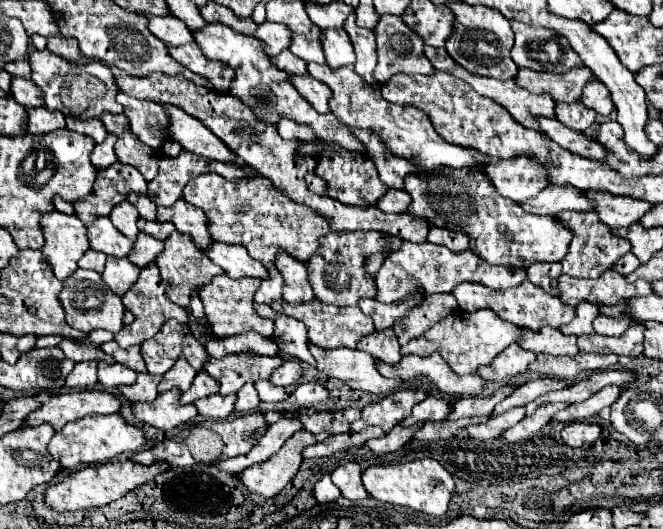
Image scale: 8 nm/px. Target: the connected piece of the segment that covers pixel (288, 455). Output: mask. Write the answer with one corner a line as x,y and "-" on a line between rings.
299,430
267,462
245,468
239,474
239,480
245,484
245,488
249,492
259,494
263,498
273,498
275,494
279,494
289,484
289,480
299,470
299,464
303,460
303,456
301,456
303,448
317,444
317,442
325,440
327,436
329,436
327,432
311,434
311,432

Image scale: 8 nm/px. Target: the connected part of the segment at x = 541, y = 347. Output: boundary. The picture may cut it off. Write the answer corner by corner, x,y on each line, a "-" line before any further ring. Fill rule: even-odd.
541,328
539,332
533,330
523,330
523,338
517,342
525,350
531,350
535,354
555,354
555,356
577,356
579,346
577,346
577,336
565,336
563,332
555,328

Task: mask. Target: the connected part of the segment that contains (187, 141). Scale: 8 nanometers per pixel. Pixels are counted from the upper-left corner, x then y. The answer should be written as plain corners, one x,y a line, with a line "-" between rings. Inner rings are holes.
163,106
163,108
167,110
167,114
171,114
169,136
171,140
179,142
183,150
211,158
211,160
219,160
219,162
231,162
231,164
237,162
237,156
197,118
173,106

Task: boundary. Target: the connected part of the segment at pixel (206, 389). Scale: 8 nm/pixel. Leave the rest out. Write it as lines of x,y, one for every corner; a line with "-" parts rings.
197,372
191,388
181,394
181,402
183,404
193,404
195,400
217,394
217,392
219,392
219,382
213,376
209,376
207,372

